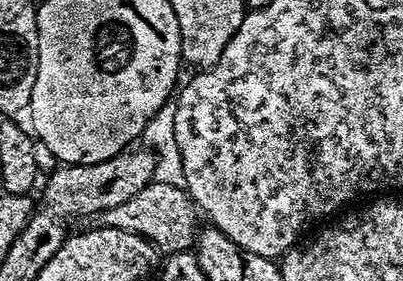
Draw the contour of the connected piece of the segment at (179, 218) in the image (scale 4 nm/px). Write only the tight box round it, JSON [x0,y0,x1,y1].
[103,179,199,255]

